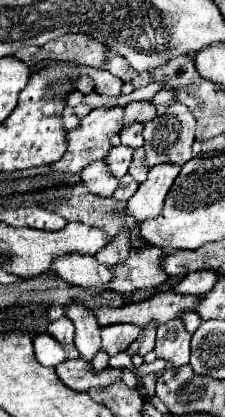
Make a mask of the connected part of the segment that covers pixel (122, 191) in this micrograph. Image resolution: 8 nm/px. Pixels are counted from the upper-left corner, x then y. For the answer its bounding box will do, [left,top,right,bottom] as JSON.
[112,182,138,200]

